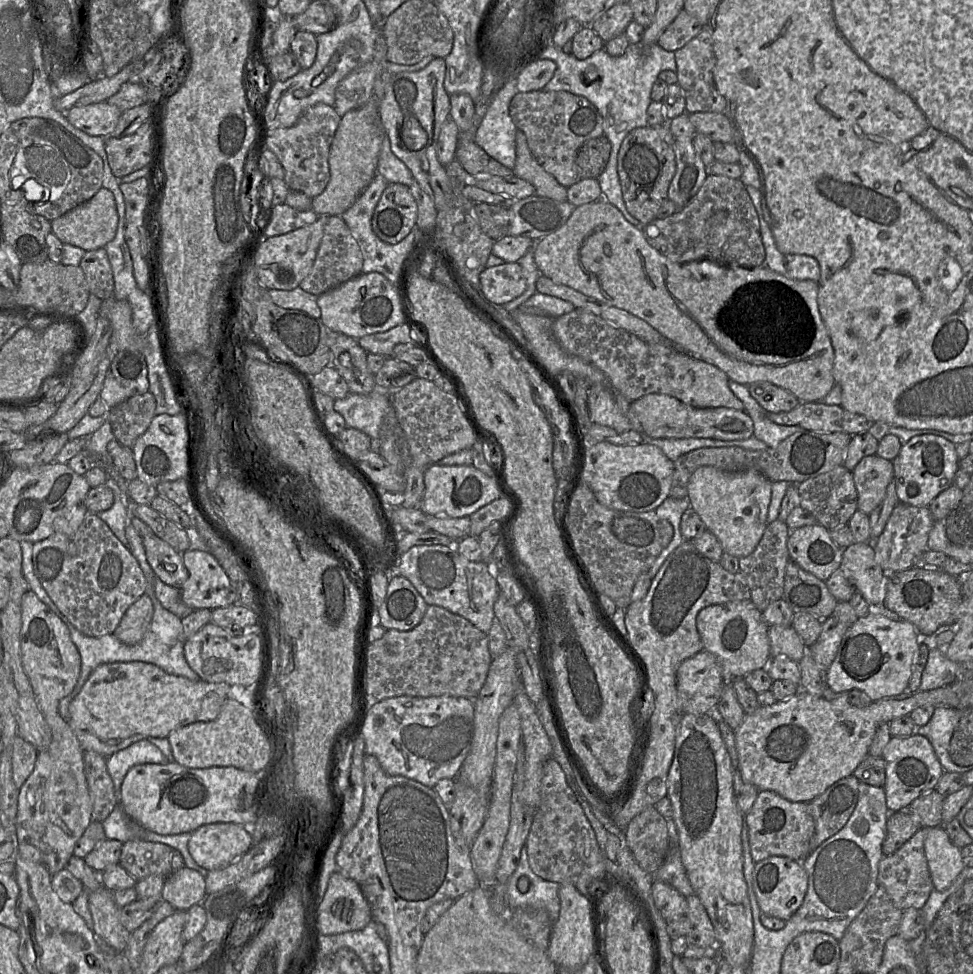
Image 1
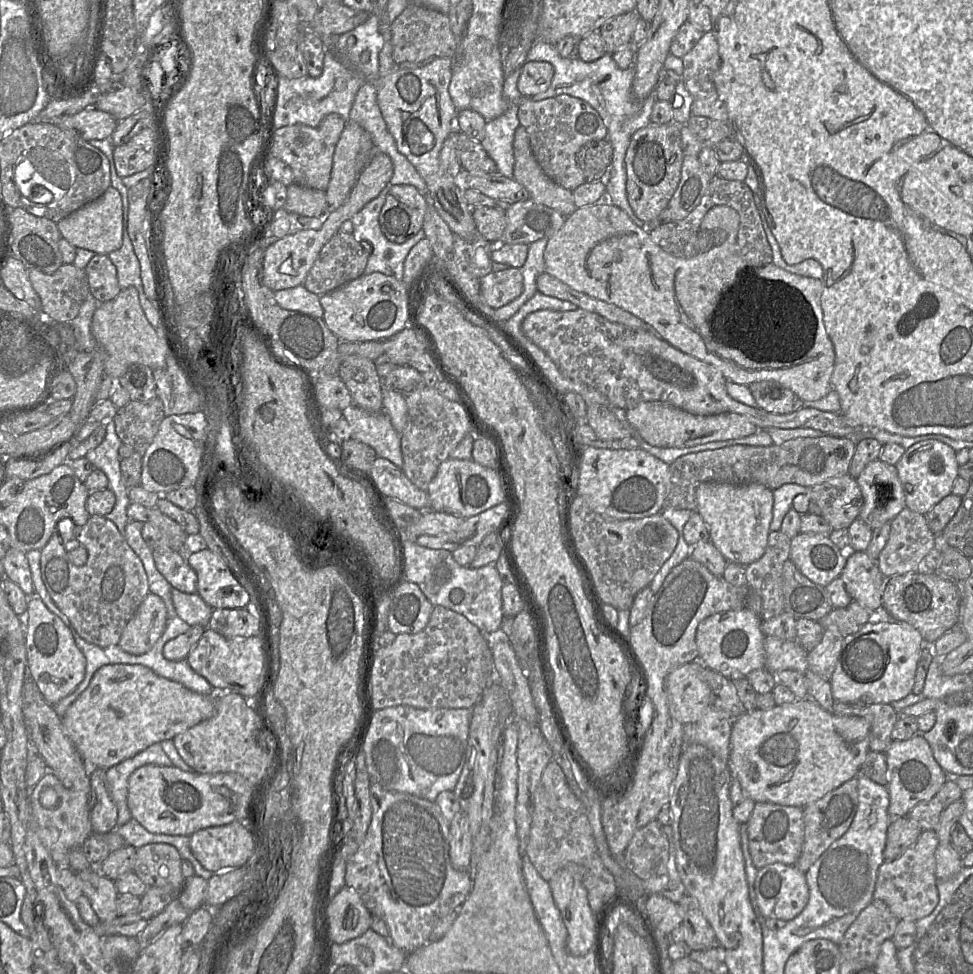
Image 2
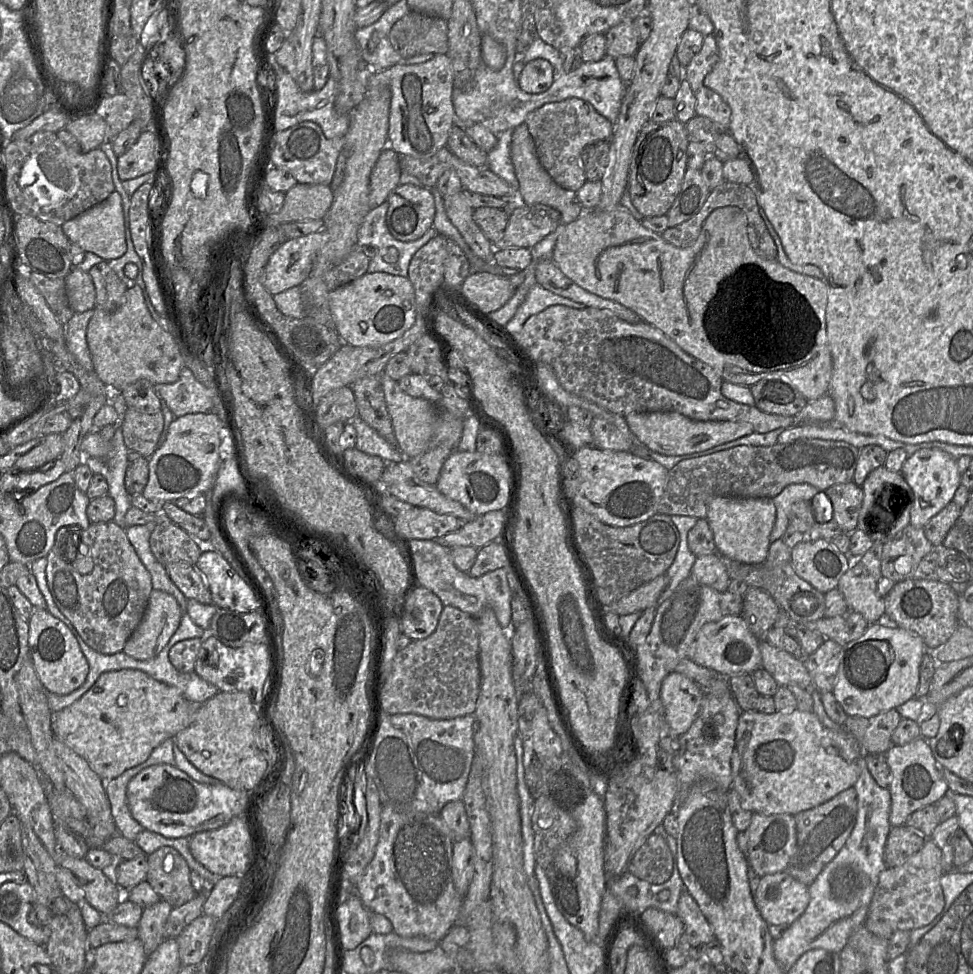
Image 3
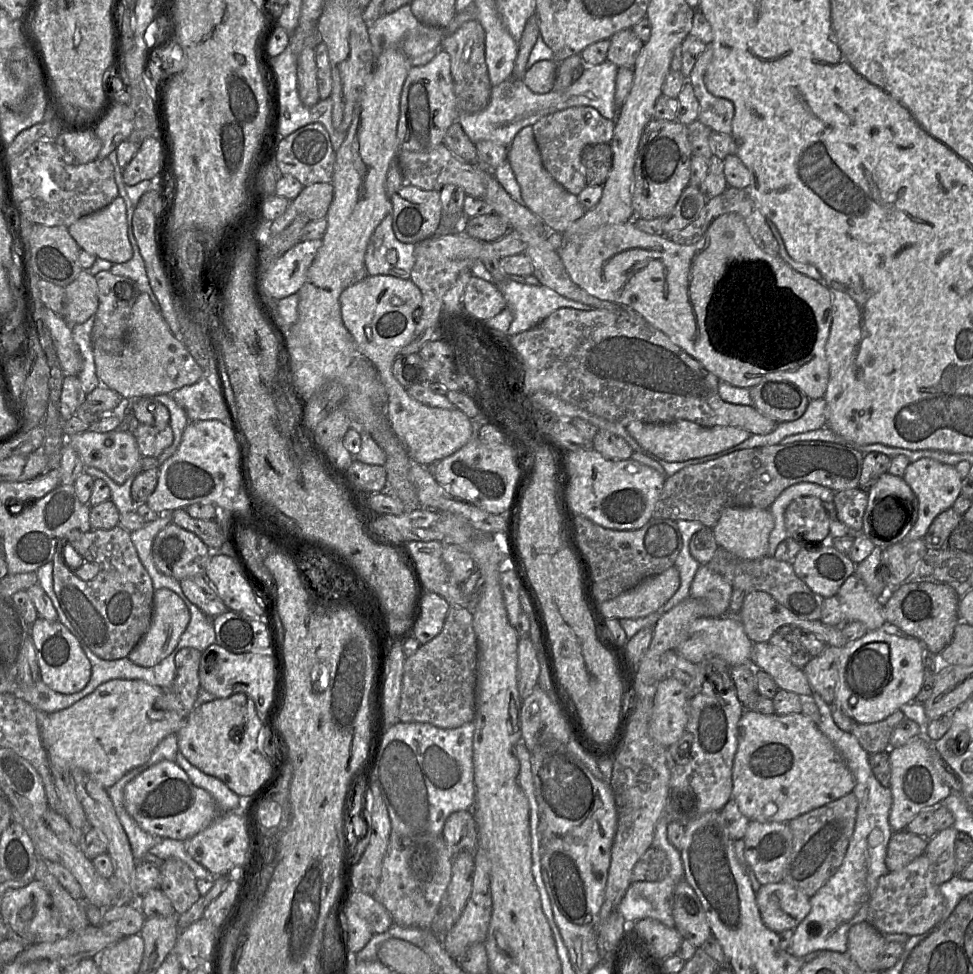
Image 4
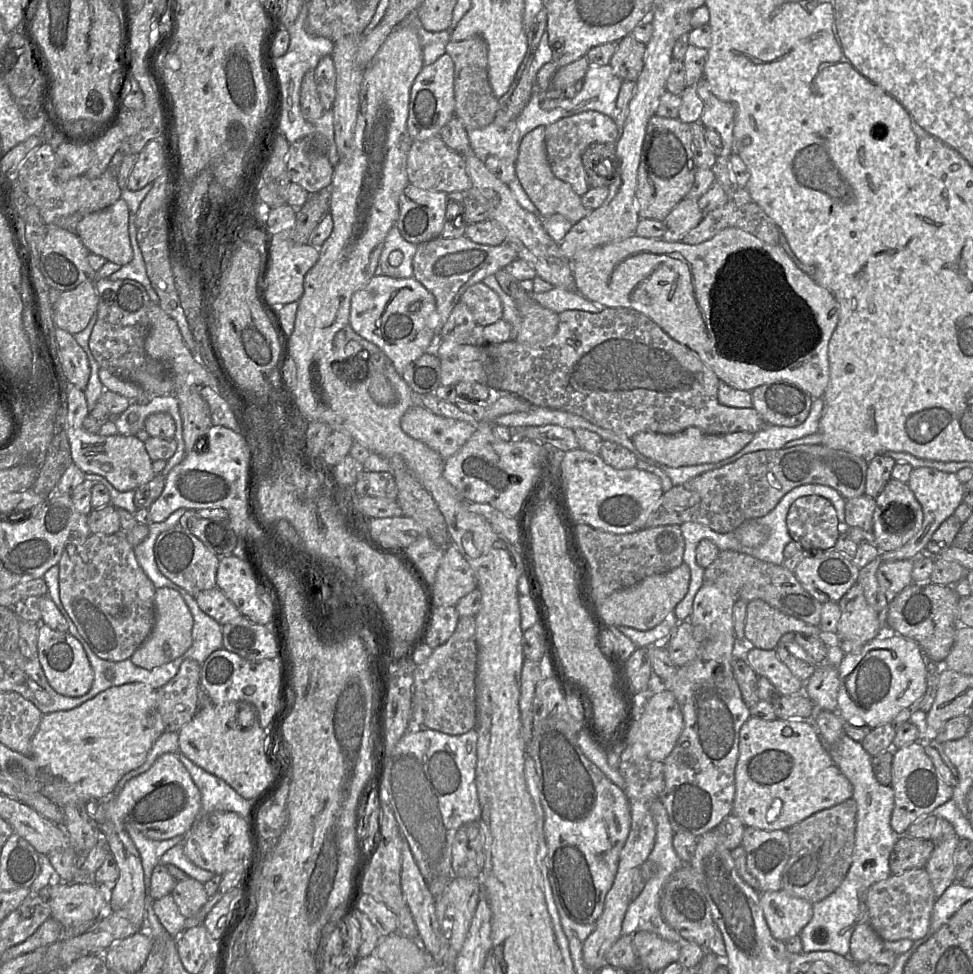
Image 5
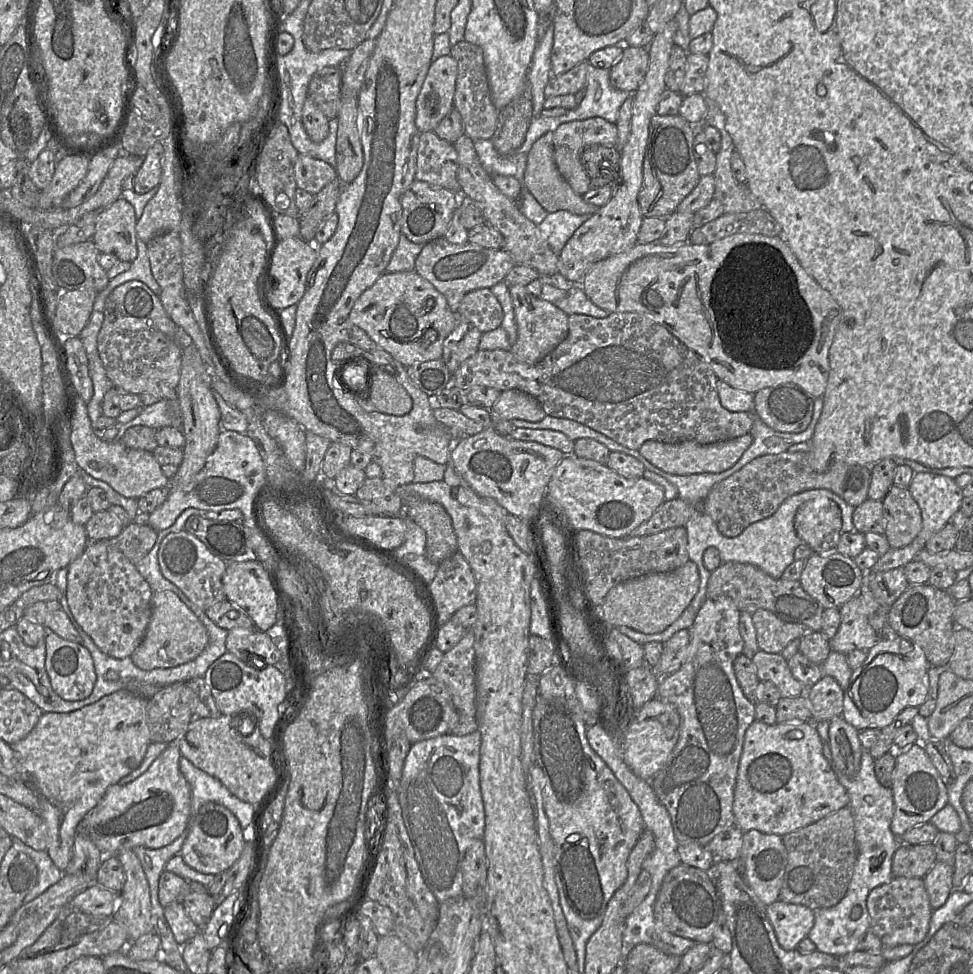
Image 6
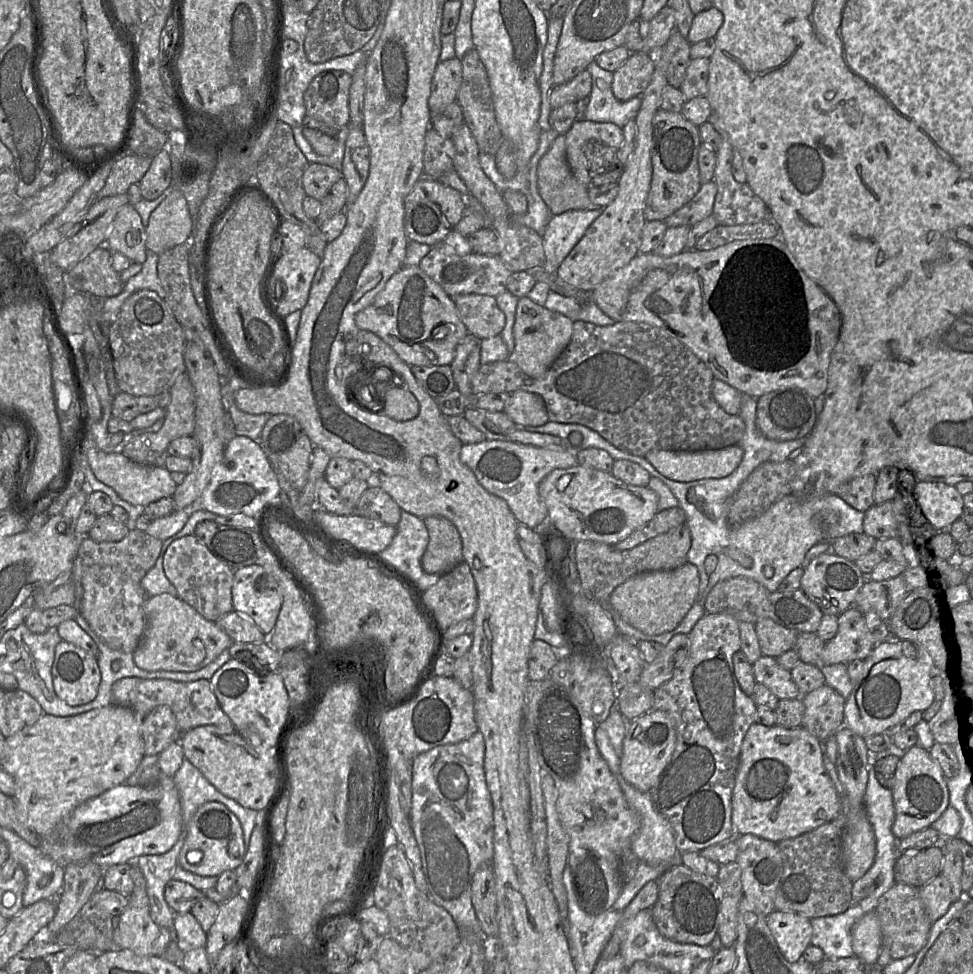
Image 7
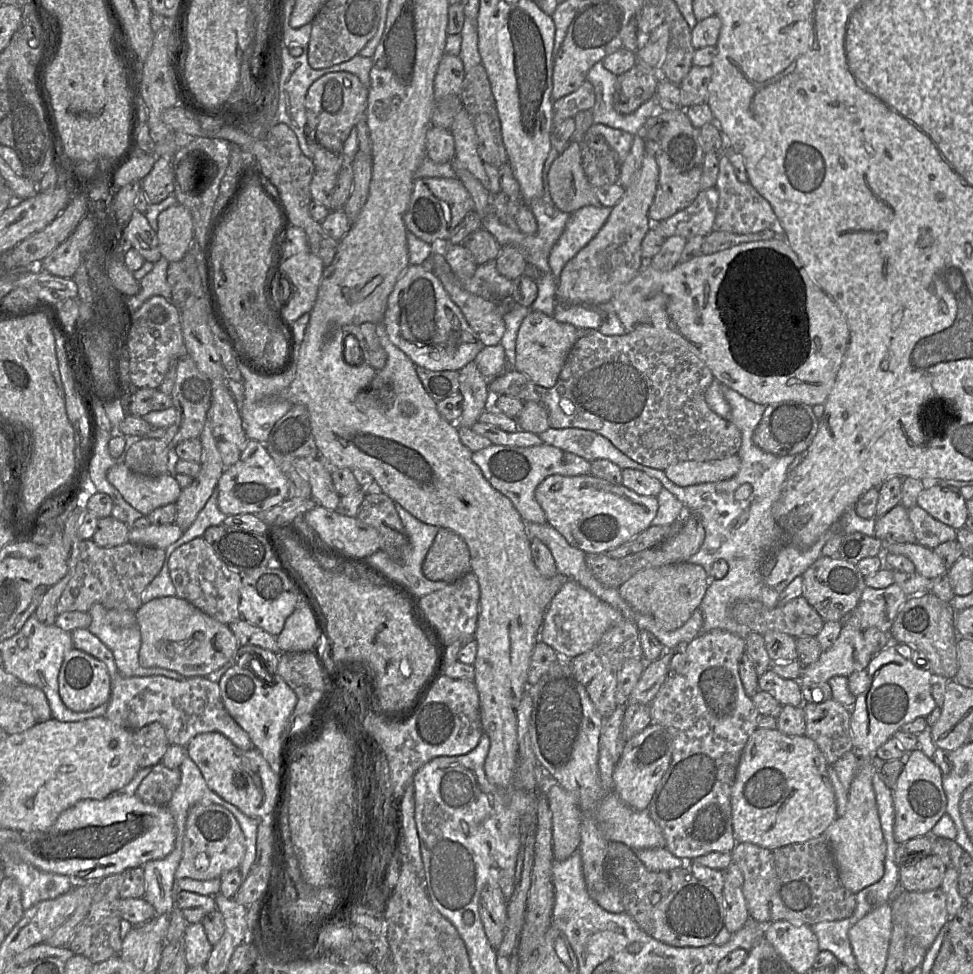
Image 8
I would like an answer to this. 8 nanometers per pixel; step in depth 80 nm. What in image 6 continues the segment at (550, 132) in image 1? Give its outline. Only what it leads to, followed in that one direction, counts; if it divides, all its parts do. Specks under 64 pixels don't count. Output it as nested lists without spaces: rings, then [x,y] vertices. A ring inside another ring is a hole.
[[[600,117],[564,122],[553,131],[554,160],[557,169],[575,193],[582,196],[590,190],[590,180],[581,163],[581,153],[584,147],[590,144],[616,146],[617,142],[616,124]]]

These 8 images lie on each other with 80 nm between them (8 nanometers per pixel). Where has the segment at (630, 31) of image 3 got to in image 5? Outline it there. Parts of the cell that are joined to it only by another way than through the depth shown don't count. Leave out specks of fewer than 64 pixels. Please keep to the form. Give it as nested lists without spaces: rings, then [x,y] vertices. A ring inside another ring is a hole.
[[[631,34],[622,38],[609,63],[613,73],[622,81],[636,82],[644,66],[645,50],[645,44]]]

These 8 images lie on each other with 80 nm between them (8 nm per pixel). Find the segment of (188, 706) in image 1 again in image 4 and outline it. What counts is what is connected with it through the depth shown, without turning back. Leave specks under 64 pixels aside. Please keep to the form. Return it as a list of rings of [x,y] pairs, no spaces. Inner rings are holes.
[[[114,679],[64,710],[41,718],[40,733],[50,766],[70,771],[81,769],[105,789],[117,783],[131,770],[145,764],[154,749],[168,735],[177,734],[184,719],[165,709],[164,690],[141,680]]]

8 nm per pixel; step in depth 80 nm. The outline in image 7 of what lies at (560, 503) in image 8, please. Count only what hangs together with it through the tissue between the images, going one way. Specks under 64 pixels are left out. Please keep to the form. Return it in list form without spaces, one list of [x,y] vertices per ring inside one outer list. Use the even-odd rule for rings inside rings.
[[[577,465],[554,469],[539,484],[549,526],[569,543],[581,540],[615,545],[647,524],[658,512],[658,495],[651,488],[627,484],[612,473]]]

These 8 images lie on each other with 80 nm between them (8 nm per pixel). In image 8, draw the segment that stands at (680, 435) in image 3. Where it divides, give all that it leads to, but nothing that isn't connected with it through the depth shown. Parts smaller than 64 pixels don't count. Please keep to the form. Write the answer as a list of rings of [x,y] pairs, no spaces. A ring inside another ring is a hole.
[[[732,455],[711,461],[684,461],[667,467],[665,475],[674,484],[686,487],[696,484],[728,480],[740,469],[740,458]]]

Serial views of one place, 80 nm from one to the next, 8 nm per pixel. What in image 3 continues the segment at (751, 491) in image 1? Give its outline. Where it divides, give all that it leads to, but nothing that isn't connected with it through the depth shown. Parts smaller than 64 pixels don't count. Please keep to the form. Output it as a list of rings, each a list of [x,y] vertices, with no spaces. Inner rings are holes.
[[[715,497],[708,505],[706,520],[720,555],[746,564],[760,564],[765,561],[776,520],[773,499]]]

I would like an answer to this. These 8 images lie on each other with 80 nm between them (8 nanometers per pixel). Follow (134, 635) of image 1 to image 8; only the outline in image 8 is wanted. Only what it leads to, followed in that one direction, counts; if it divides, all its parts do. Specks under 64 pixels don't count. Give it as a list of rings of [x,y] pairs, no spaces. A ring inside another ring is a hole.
[[[178,596],[155,598],[142,604],[136,612],[136,619],[141,631],[139,662],[146,668],[176,671],[185,678],[207,677],[210,673],[232,661],[240,647],[240,643],[229,625],[217,621]]]

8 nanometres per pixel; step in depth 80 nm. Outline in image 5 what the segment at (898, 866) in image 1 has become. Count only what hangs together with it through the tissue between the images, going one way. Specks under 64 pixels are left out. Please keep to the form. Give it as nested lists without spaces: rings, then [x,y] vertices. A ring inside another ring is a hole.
[[[925,868],[911,869],[873,884],[867,893],[868,923],[883,941],[923,938],[929,930],[936,897]]]

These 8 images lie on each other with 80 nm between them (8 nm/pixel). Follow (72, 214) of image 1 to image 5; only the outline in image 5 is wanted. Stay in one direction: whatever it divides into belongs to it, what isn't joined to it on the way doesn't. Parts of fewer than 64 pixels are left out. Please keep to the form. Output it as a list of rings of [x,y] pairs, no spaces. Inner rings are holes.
[[[119,198],[107,208],[84,216],[75,227],[75,233],[91,253],[123,266],[133,257],[129,216],[126,201]]]

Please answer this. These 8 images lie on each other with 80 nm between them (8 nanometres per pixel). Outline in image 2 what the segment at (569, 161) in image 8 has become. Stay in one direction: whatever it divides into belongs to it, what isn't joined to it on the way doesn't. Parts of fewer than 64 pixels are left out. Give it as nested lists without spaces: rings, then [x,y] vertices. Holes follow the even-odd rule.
[[[522,125],[515,131],[513,152],[514,179],[527,189],[531,199],[565,217],[577,209],[572,191],[557,184],[542,170],[533,154],[527,130]]]

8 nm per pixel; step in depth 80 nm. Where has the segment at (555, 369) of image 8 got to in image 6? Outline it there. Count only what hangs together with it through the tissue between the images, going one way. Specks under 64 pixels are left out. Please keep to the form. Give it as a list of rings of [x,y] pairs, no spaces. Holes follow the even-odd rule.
[[[509,286],[517,323],[517,340],[510,348],[514,357],[526,364],[535,364],[554,350],[568,335],[568,315],[553,303],[529,293],[524,286]]]

